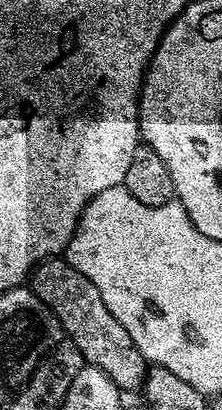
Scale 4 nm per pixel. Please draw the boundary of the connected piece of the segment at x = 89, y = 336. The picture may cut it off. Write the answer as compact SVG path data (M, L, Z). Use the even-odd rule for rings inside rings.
M50 259L42 261L33 270L31 288L33 294L53 312L55 319L59 319L62 334L72 345L79 347L86 365L99 367L99 371L103 371L111 379L111 383L115 383L122 391L140 390L144 386L147 372L145 356L131 343L131 335L127 335L127 331L123 331L123 323L119 323L119 319L115 319L115 315L111 315L111 311L107 311L107 303L103 303L103 295L99 295L99 287L95 287L95 283L91 283L91 279L87 279L87 275L79 272L75 266L69 264L68 260Z

